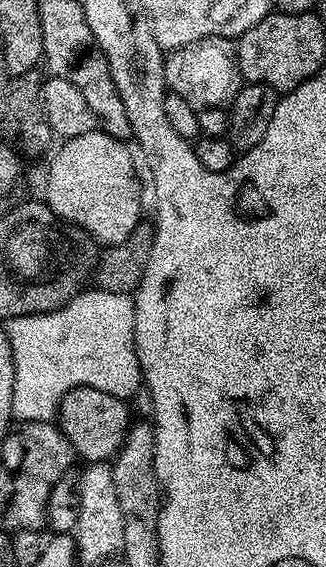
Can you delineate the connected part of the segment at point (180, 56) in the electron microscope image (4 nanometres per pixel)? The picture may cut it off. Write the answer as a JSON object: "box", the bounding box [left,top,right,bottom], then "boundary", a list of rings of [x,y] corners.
{"box":[165,38,244,111],"boundary":[[[201,38],[178,50],[169,51],[165,59],[167,87],[173,93],[184,96],[184,100],[188,100],[188,104],[192,104],[197,111],[225,107],[244,85],[235,43],[228,38]]]}

